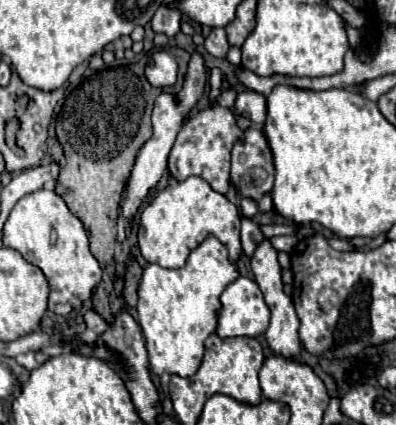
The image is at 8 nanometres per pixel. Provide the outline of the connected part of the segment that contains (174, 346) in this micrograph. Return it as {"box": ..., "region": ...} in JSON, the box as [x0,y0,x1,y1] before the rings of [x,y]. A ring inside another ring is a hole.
{"box":[137,235,237,377],"region":[[[213,235],[189,253],[187,263],[181,269],[165,269],[157,263],[143,269],[137,287],[137,313],[153,373],[191,377],[199,369],[203,359],[203,341],[217,327],[221,291],[225,291],[225,287],[237,277],[237,265],[229,261],[225,245]]]}

